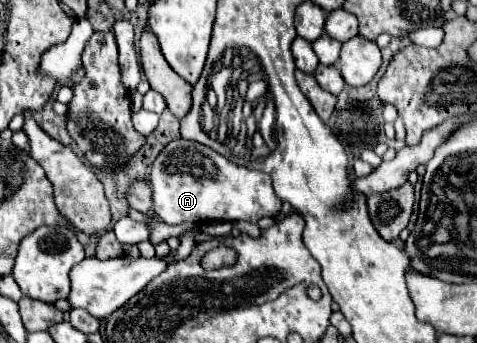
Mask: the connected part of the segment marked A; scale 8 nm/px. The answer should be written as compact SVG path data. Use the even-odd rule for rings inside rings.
M171 140L153 162L151 172L153 188L153 210L165 224L193 222L197 226L207 222L237 222L245 220L257 224L257 220L271 216L277 218L281 212L281 200L277 198L271 176L259 170L249 170L229 162L209 146L191 140ZM195 176L217 176L217 178L195 178Z

